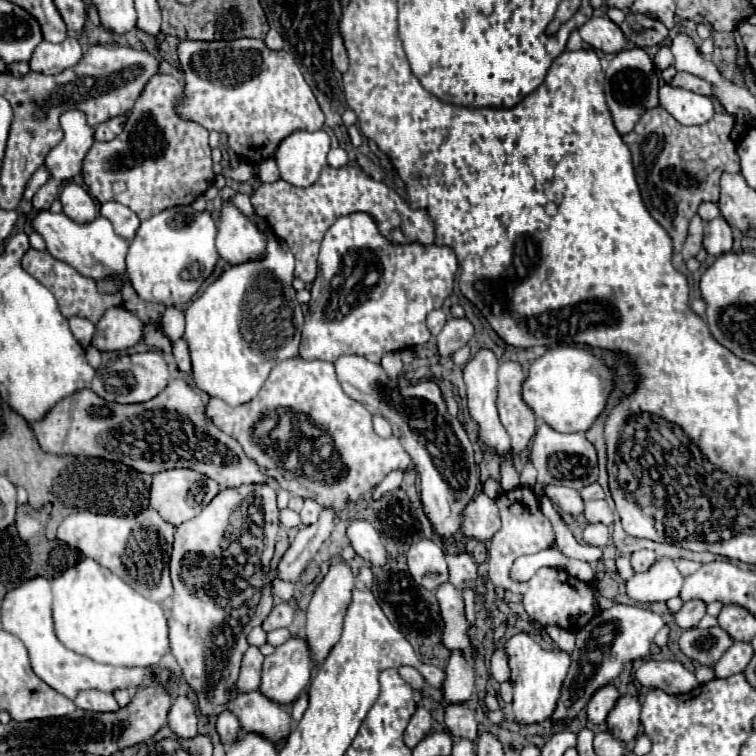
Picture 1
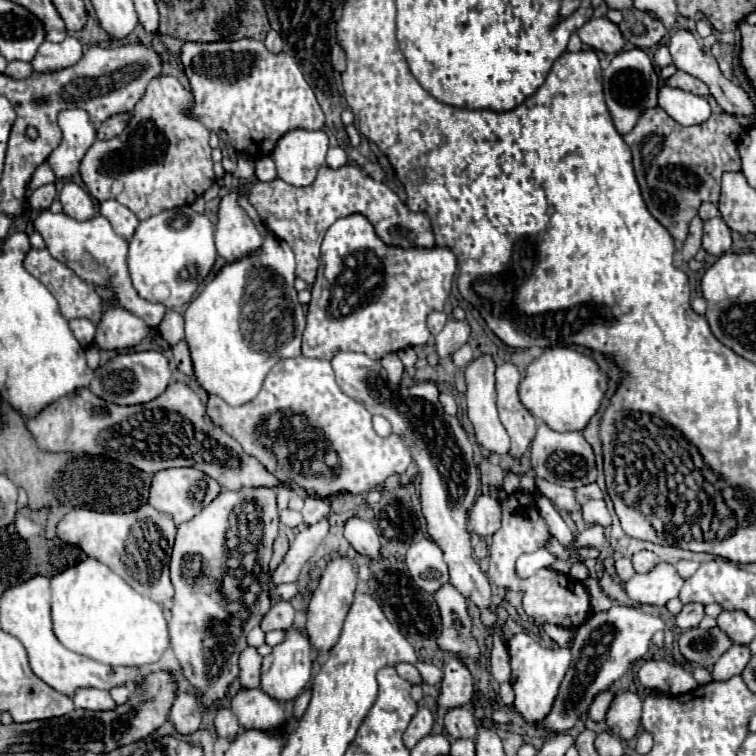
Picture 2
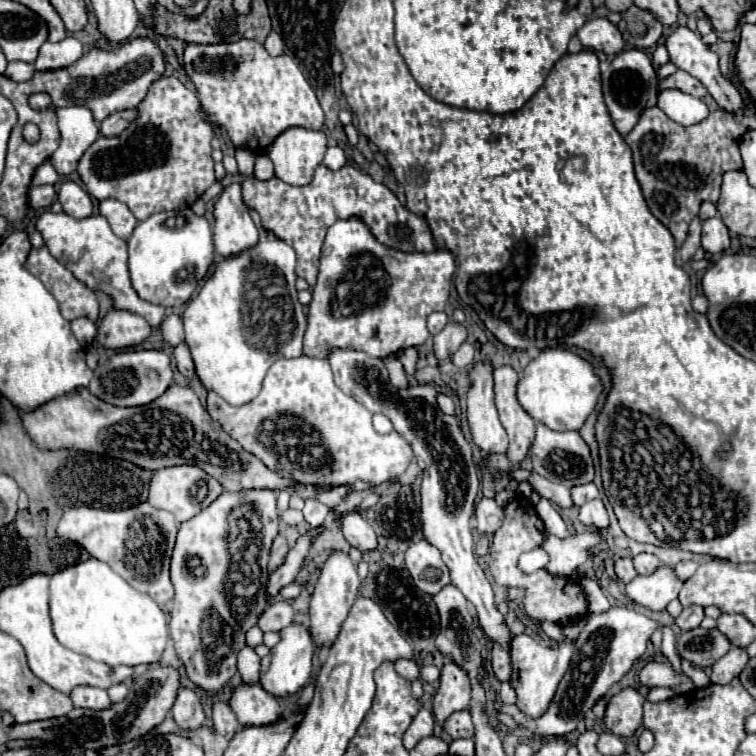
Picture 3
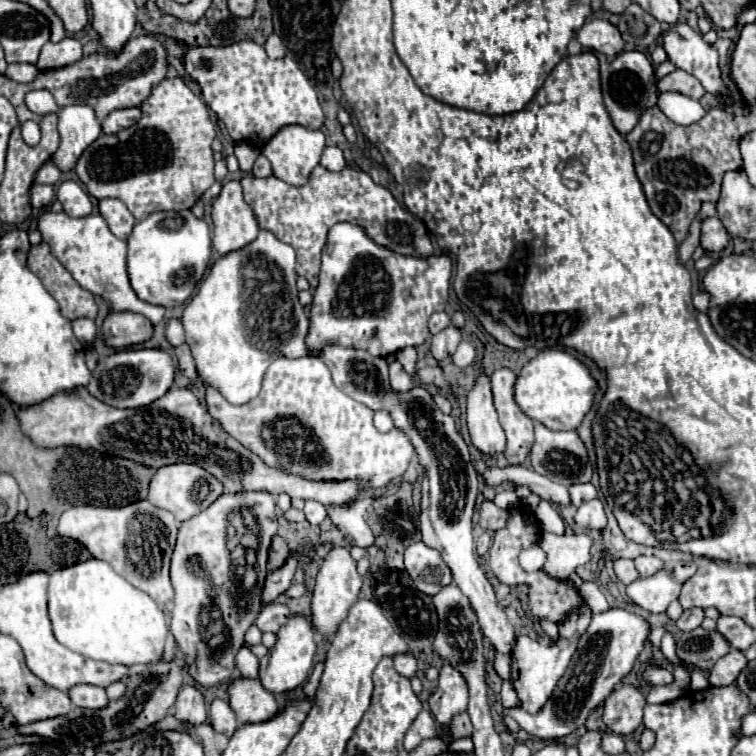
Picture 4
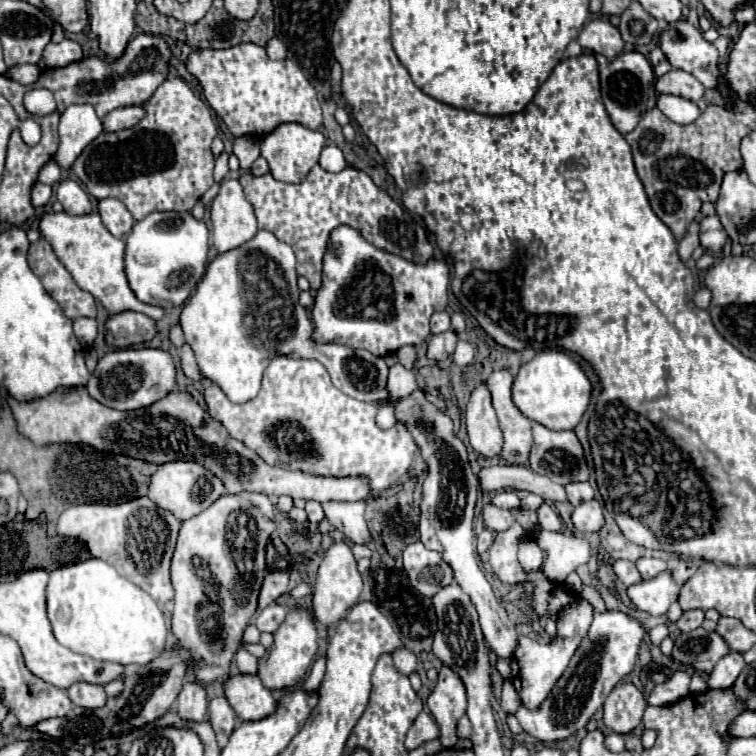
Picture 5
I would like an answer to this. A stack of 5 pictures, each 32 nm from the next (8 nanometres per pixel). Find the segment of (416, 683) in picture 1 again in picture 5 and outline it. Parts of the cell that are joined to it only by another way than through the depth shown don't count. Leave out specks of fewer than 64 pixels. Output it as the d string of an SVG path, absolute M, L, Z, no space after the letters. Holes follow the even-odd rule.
M408 648L394 650L394 652L392 652L392 658L394 658L396 668L398 668L402 674L410 674L410 672L416 670L416 656L414 656Z

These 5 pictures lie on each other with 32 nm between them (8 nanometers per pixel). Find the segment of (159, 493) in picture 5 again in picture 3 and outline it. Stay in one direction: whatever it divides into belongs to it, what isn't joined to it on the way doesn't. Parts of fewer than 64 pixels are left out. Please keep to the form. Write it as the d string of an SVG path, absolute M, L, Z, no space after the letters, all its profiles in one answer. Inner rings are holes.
M188 464L188 466L170 466L170 468L156 470L154 478L150 482L148 502L154 508L172 512L178 522L186 522L192 516L196 516L200 510L210 506L220 494L222 494L222 486L220 486L220 482L216 482L216 478L206 474L202 468Z

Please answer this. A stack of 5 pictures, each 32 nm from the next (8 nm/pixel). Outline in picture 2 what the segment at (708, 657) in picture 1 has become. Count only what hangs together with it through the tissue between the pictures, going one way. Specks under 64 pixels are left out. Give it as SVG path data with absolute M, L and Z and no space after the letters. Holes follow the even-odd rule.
M692 628L682 632L678 640L680 654L702 668L712 668L716 660L732 646L732 640L720 628Z

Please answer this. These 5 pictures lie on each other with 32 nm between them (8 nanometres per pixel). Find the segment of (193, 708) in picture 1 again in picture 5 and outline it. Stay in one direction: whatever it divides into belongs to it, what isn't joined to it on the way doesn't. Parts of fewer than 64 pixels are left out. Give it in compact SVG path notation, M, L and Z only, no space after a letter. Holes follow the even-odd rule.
M186 682L178 694L178 714L186 720L206 720L208 696L202 682Z

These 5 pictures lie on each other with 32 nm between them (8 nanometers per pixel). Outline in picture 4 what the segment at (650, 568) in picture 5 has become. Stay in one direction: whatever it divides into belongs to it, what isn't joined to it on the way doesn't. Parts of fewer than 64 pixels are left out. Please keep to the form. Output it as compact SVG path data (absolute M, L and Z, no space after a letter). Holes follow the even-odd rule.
M638 556L634 560L634 564L636 564L636 570L640 572L640 576L644 576L644 578L648 578L648 576L666 568L666 564L662 560L658 560L656 556Z

